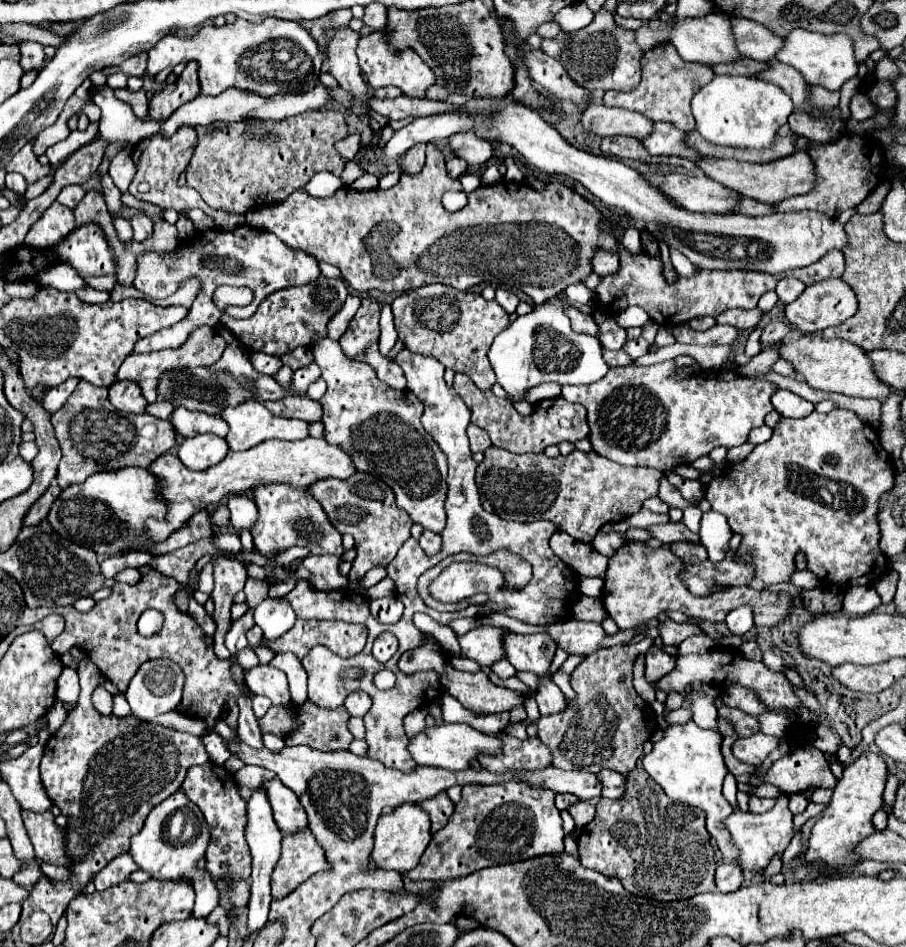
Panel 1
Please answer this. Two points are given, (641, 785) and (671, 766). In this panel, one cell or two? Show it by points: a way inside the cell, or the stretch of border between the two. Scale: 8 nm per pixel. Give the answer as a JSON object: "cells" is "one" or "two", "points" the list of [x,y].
{"cells":"two","points":[[642,766],[648,777],[651,777],[652,781],[655,781],[669,798],[703,810],[706,814],[706,827],[710,836]]}

